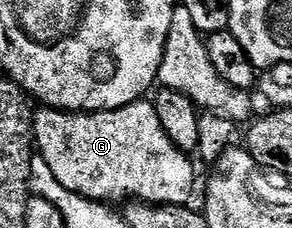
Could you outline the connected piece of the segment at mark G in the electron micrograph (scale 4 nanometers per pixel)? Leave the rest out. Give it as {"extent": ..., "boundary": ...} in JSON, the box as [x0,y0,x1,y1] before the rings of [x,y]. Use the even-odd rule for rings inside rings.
{"extent":[33,100,193,206],"boundary":[[[152,100],[133,101],[129,105],[124,105],[122,109],[106,109],[104,113],[71,113],[48,107],[38,108],[33,118],[33,140],[36,152],[46,161],[46,165],[53,173],[55,181],[58,181],[63,187],[67,187],[67,191],[78,193],[81,197],[102,203],[117,203],[113,201],[123,201],[122,203],[125,203],[132,199],[134,202],[144,202],[146,205],[188,206],[190,204],[189,196],[193,193],[193,165],[189,162],[191,160],[190,154],[178,149],[168,137],[159,121],[159,115]]]}

